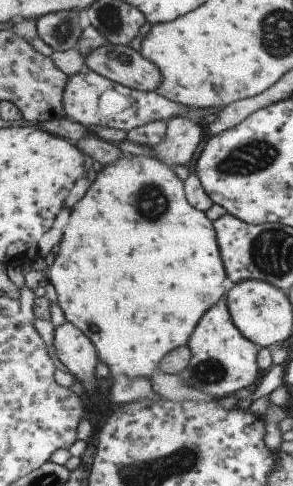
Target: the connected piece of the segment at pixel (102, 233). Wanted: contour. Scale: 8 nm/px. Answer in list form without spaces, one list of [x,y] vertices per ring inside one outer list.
[[[124,155],[115,163],[102,167],[100,172],[95,174],[90,188],[86,194],[74,204],[74,210],[68,218],[64,236],[58,244],[58,254],[55,255],[54,262],[49,267],[48,281],[56,293],[57,306],[60,308],[64,319],[70,322],[78,331],[81,331],[93,345],[95,358],[98,362],[106,364],[108,367],[107,379],[116,380],[120,374],[126,374],[128,378],[144,378],[153,384],[161,377],[161,371],[156,368],[158,362],[174,348],[182,347],[188,343],[190,334],[202,314],[211,308],[219,299],[229,292],[233,286],[227,281],[222,260],[214,239],[214,232],[211,222],[200,210],[193,208],[185,200],[183,183],[172,172],[173,168],[160,163],[158,160],[148,156]]]

